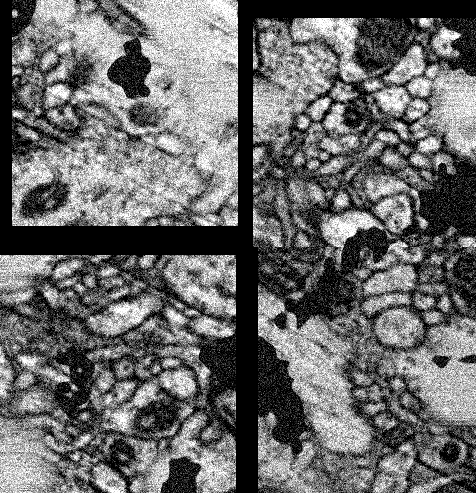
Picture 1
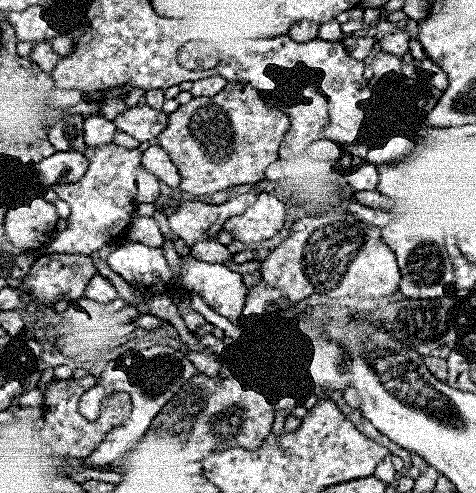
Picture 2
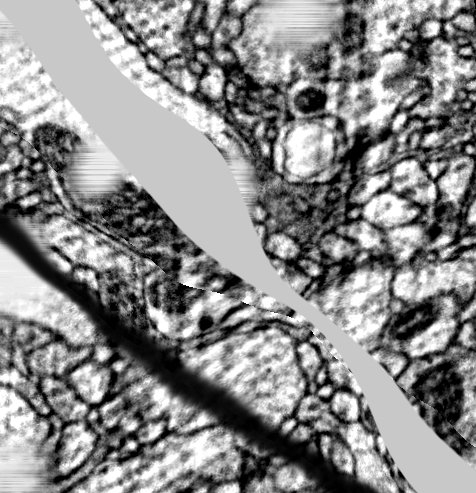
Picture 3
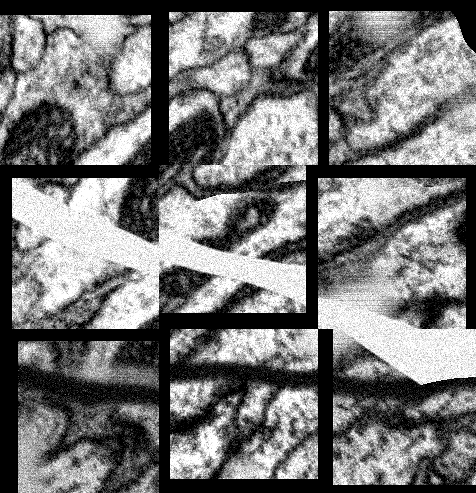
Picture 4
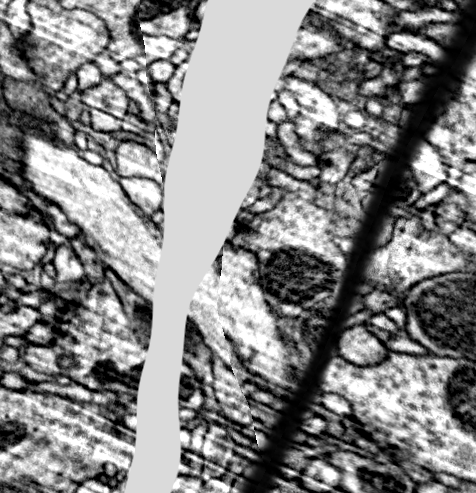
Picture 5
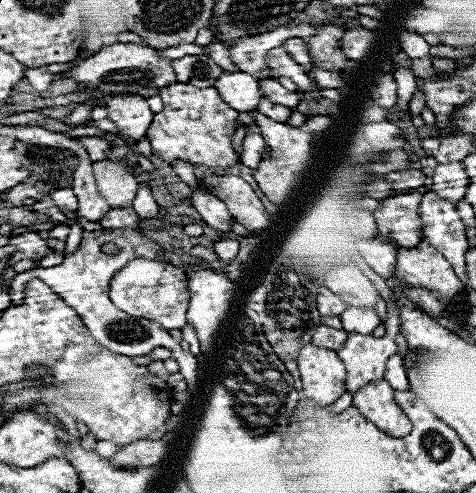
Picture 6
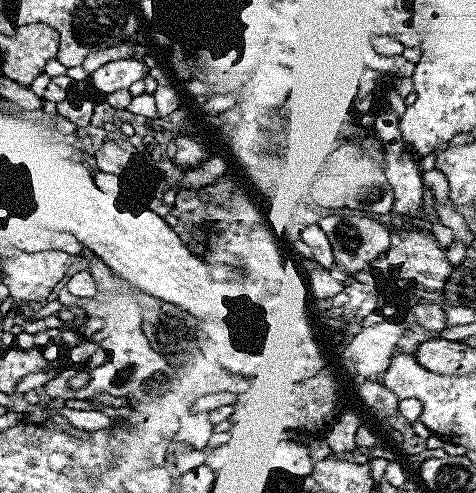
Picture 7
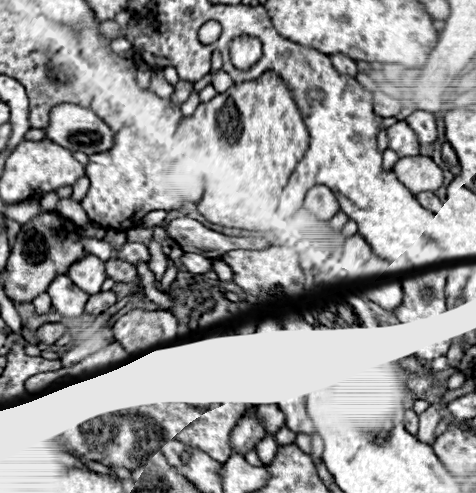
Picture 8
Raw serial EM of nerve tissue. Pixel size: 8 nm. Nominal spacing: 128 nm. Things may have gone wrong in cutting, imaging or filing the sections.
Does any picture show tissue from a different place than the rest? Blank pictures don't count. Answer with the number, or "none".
4

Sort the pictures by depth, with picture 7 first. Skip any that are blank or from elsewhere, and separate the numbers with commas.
7, 5, 1, 6, 3, 8, 2

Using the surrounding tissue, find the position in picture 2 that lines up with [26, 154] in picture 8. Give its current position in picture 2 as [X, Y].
[12, 221]

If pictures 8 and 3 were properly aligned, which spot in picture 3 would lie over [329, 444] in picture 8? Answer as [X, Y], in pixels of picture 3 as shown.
[138, 70]

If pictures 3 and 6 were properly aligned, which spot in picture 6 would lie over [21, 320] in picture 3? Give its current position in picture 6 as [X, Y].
[447, 314]

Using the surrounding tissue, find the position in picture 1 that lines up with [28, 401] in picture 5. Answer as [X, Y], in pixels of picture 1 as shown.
[59, 160]

